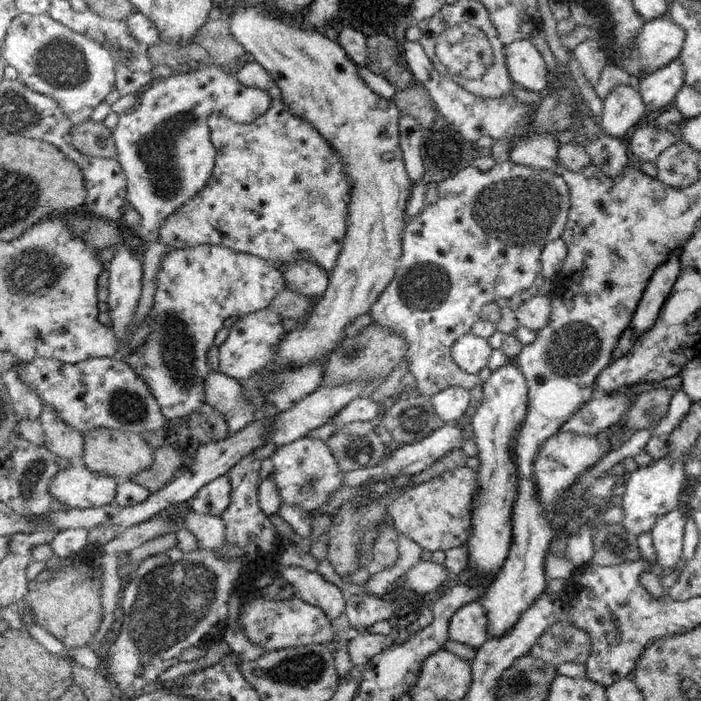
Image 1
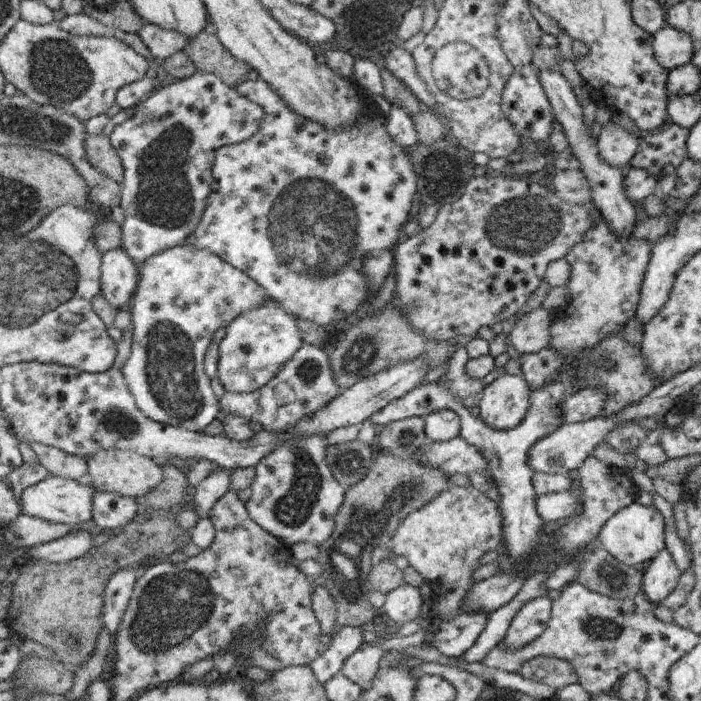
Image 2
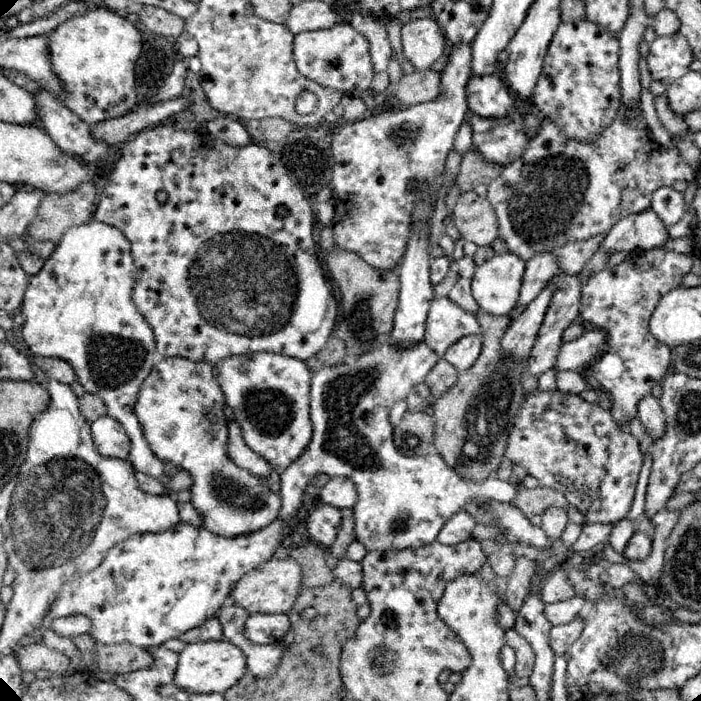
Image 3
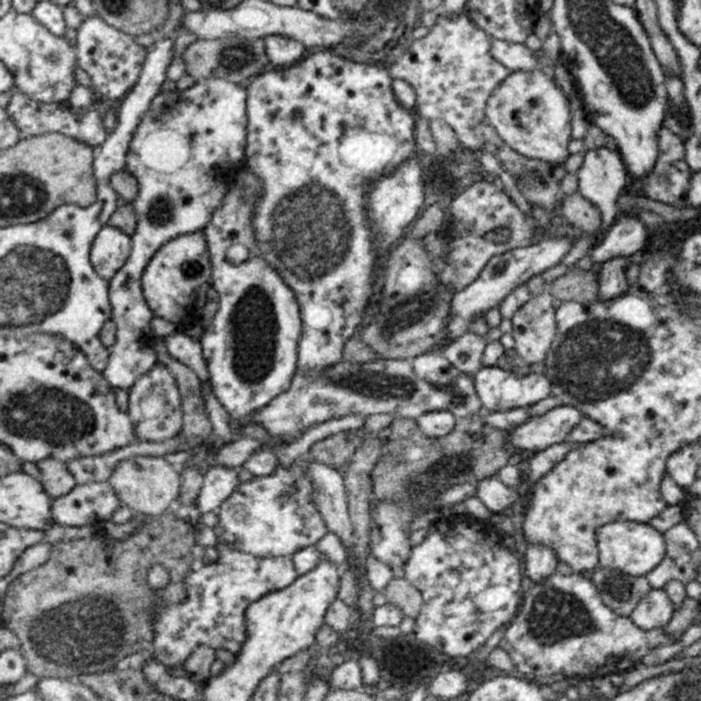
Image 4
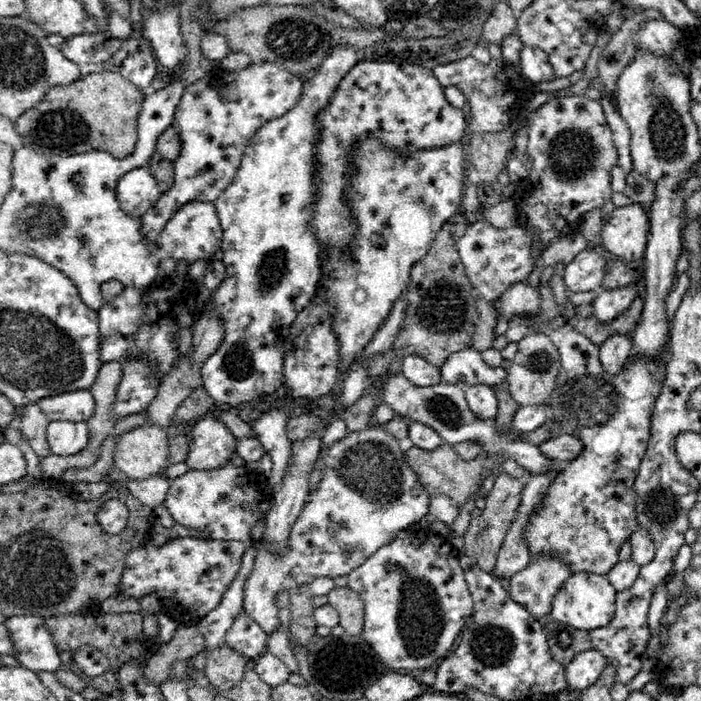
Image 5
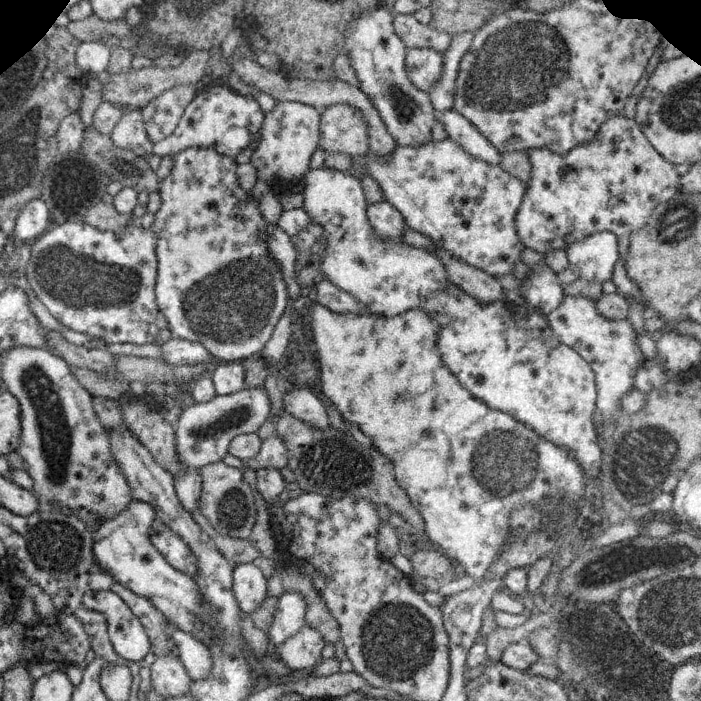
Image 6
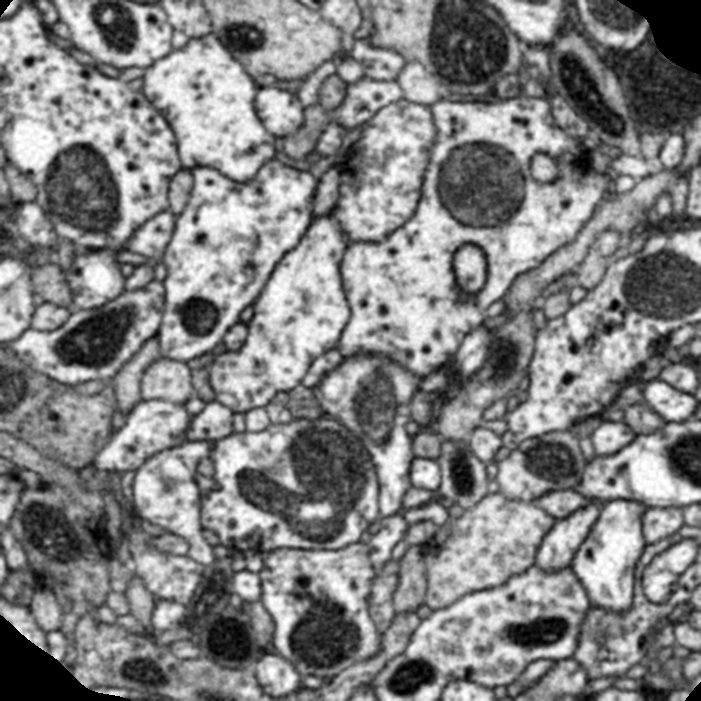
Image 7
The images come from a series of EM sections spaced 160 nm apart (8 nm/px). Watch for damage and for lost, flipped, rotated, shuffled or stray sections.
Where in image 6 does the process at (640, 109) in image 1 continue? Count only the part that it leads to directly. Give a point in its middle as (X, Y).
(302, 651)

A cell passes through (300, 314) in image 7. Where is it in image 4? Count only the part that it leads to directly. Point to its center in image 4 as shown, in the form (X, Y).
(220, 483)

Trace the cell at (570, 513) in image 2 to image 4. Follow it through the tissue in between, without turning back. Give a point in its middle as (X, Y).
(497, 496)

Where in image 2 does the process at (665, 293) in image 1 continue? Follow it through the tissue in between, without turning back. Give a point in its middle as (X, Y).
(693, 233)

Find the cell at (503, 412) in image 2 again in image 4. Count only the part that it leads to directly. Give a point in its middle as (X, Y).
(500, 391)

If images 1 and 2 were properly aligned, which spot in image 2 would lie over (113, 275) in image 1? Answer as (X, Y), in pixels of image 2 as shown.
(109, 288)

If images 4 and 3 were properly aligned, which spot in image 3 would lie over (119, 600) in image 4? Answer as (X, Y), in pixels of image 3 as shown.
(334, 690)

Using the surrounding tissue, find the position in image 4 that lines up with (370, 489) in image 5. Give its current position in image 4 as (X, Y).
(400, 486)

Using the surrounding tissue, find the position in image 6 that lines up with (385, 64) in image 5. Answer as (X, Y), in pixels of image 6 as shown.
(577, 524)

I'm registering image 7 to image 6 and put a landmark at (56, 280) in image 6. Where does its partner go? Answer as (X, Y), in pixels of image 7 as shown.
(330, 647)

